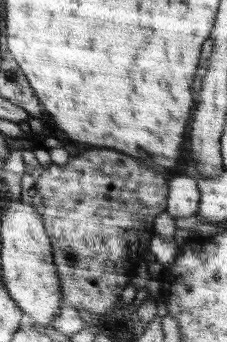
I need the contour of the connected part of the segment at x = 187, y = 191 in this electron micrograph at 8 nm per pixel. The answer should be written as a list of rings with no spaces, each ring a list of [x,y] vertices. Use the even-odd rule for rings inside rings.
[[[185,174],[172,177],[171,194],[167,198],[167,213],[175,218],[195,216],[200,204],[197,178]]]

